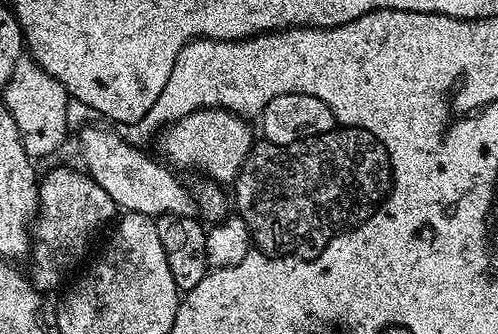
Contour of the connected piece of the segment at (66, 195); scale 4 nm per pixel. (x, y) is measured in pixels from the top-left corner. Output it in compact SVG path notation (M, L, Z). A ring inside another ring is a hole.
M53 169L39 181L39 212L31 225L33 262L27 272L32 288L38 291L55 288L80 263L81 256L89 249L89 240L119 213L111 195L107 195L88 172L78 169Z

